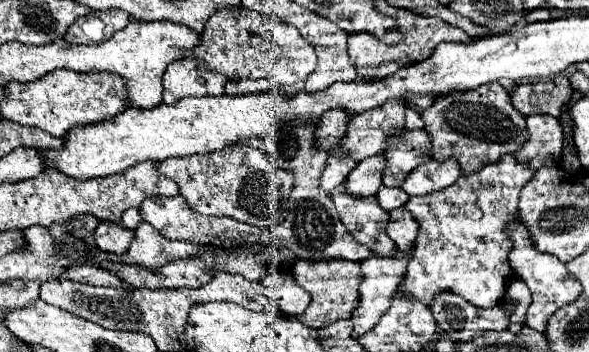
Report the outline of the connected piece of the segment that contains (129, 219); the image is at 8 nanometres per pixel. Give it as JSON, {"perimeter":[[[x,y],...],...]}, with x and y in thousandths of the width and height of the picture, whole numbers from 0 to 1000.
{"perimeter":[[[216,594],[216,599],[209,605],[205,639],[209,639],[212,651],[229,651],[236,634],[239,634],[239,605],[236,605],[236,594]]]}

